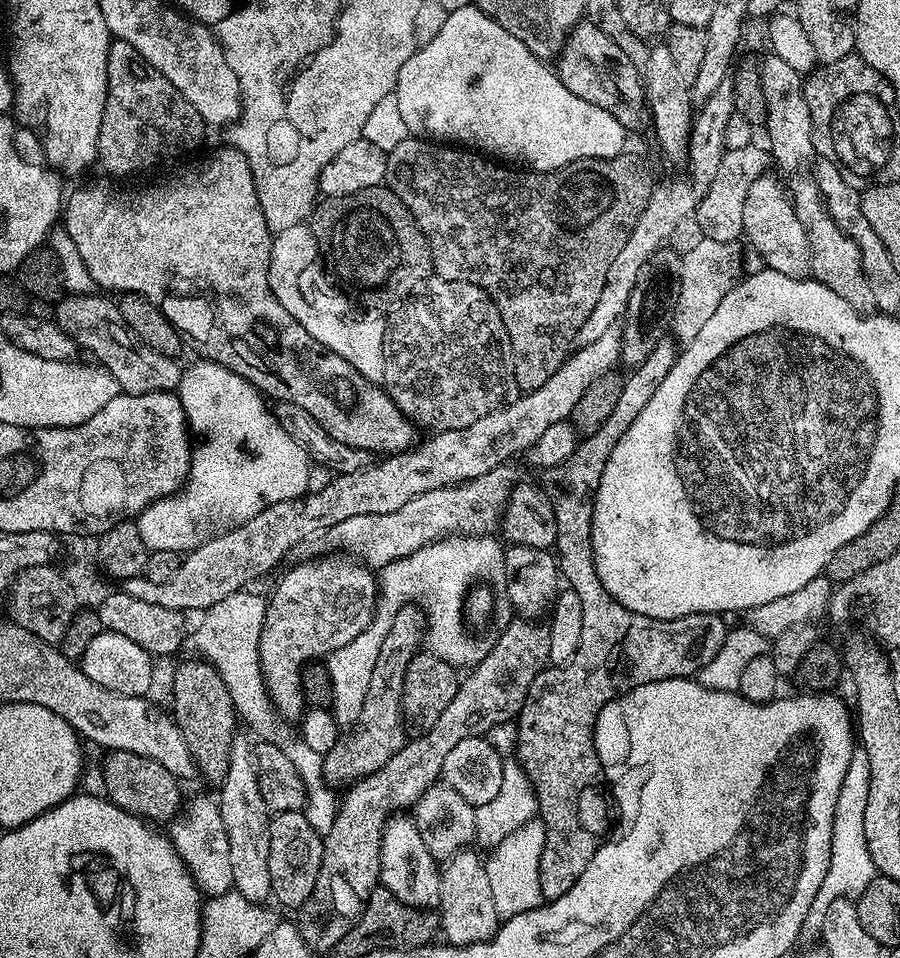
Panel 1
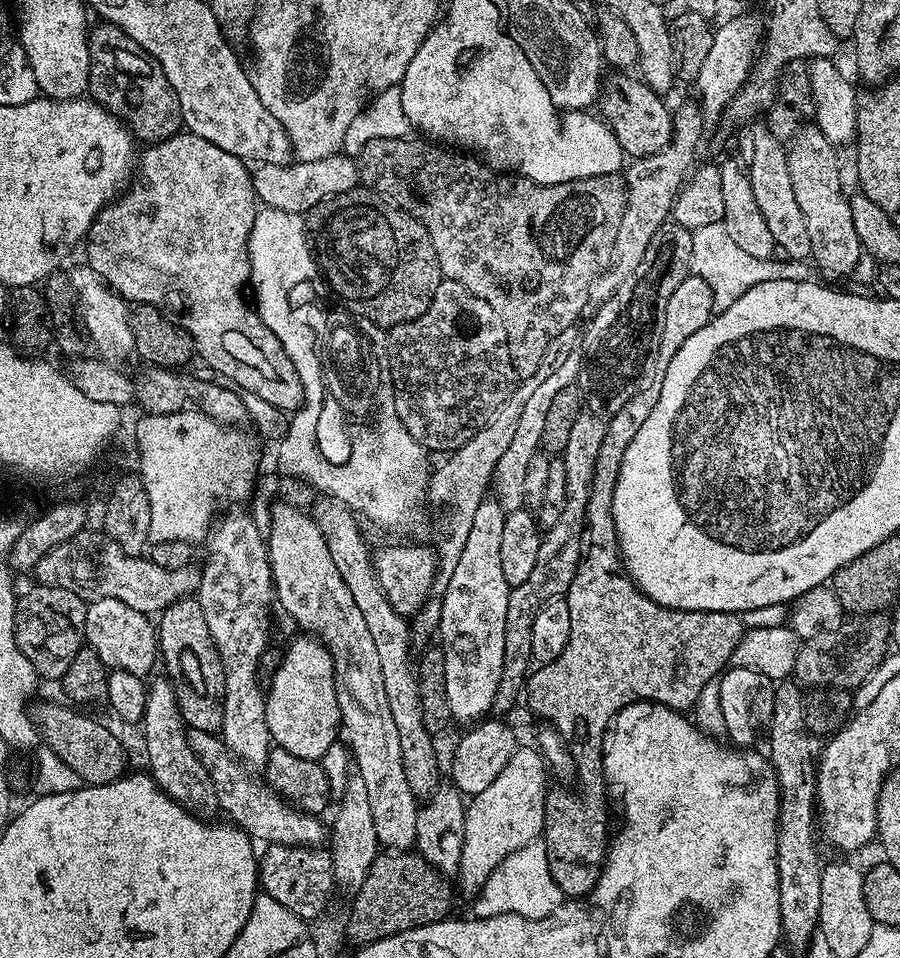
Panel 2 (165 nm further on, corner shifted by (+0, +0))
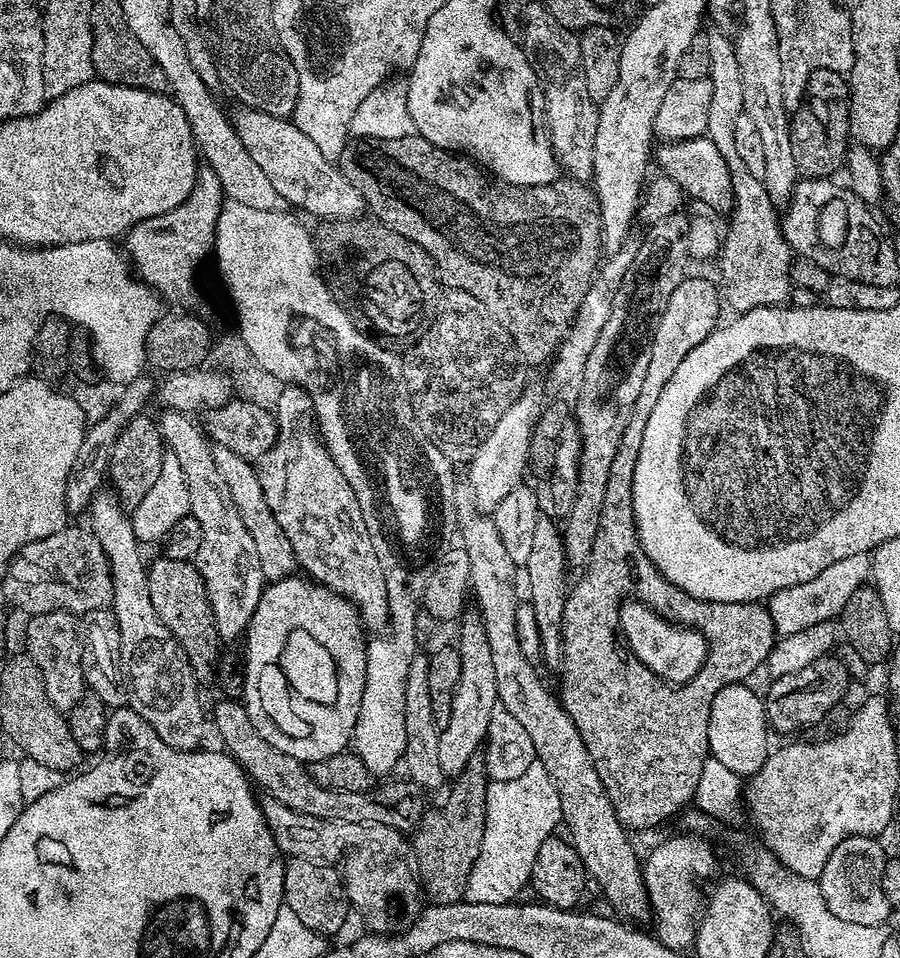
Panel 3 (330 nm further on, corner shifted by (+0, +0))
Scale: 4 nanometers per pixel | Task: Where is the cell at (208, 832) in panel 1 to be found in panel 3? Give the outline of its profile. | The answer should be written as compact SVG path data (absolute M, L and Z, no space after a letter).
M100 490L86 511L87 518L92 519L90 531L102 542L108 565L112 571L112 603L110 605L116 615L116 625L120 635L120 659L126 679L130 685L130 704L135 712L142 714L150 726L154 726L154 734L166 742L166 746L174 746L179 752L194 752L201 747L200 739L204 736L204 720L206 724L206 708L200 705L200 692L196 689L198 677L193 672L182 646L176 636L163 624L154 610L154 602L150 602L150 586L148 585L148 569L146 560L140 557L142 545L132 529L131 515L126 511L115 492Z

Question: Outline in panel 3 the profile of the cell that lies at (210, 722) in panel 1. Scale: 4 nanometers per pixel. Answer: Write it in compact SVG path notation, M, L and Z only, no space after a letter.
M163 555L153 564L151 561L147 569L150 602L154 602L154 610L158 618L176 636L176 641L182 646L197 677L211 677L214 665L222 655L222 641L216 629L202 574L196 569L193 561L171 560Z

